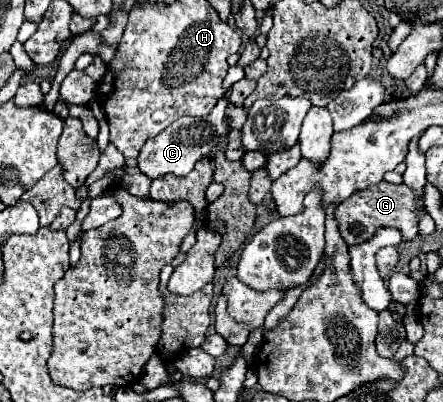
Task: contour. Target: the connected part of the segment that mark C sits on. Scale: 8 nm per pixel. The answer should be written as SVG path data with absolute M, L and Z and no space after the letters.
M224 98L216 104L216 108L208 116L180 118L180 120L172 122L166 130L162 130L156 138L148 140L138 154L140 172L146 174L148 178L160 178L164 174L174 174L174 176L188 174L200 158L206 158L210 152L216 150L216 144L220 144L220 140L224 140L224 136L228 132L228 122L226 122L228 104L230 102Z

